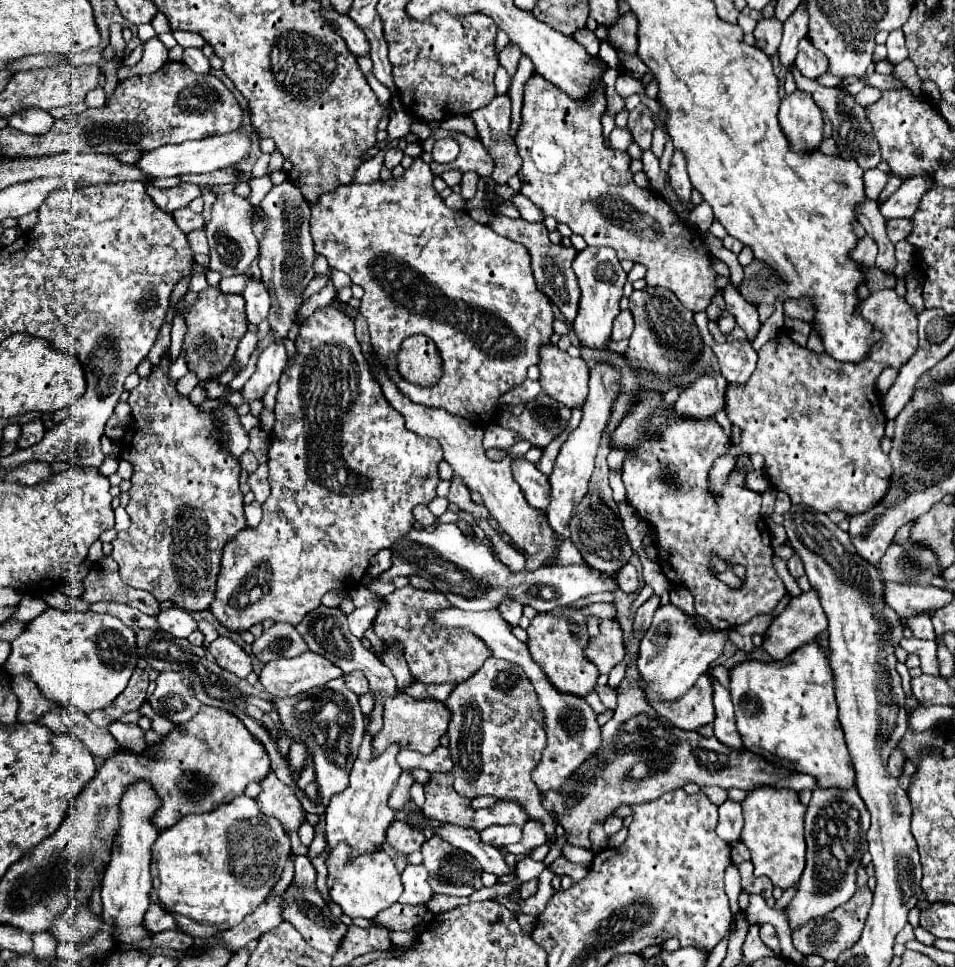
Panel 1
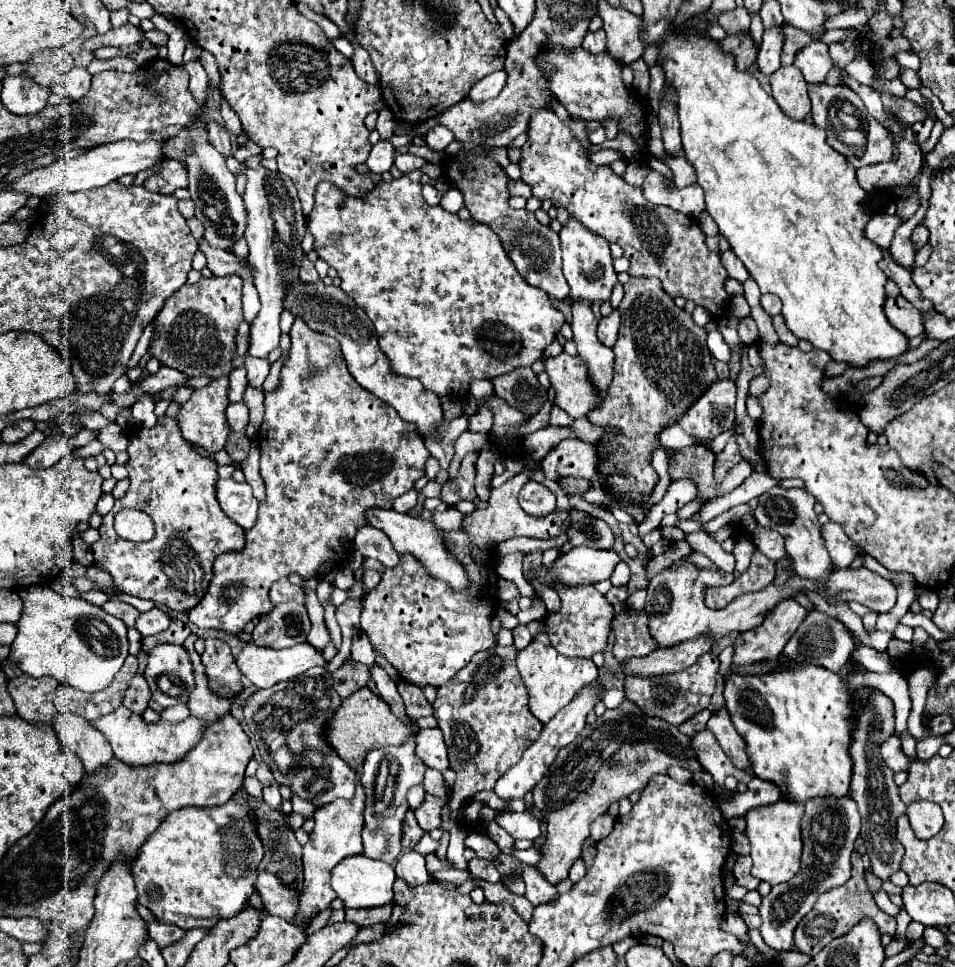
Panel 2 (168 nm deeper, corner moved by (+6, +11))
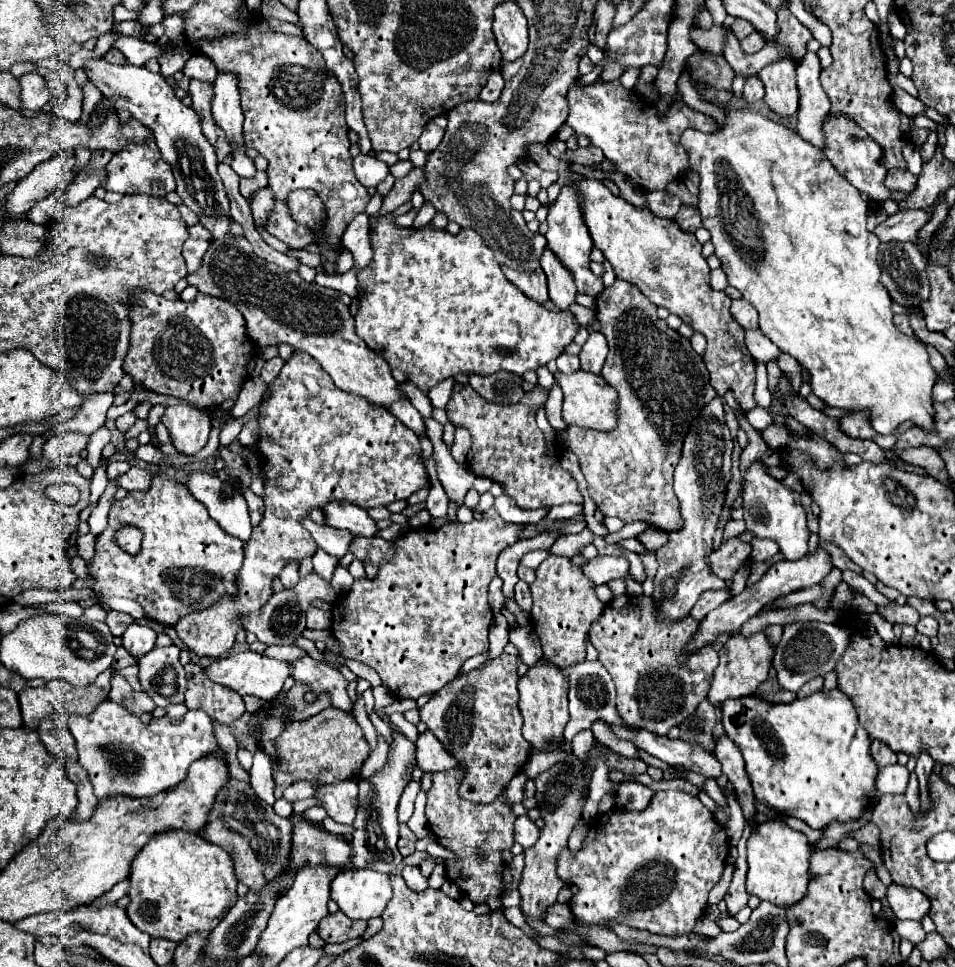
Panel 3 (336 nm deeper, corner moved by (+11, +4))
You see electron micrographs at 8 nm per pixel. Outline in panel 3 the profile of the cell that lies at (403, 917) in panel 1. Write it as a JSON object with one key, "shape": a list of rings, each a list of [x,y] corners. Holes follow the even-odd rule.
{"shape":[[[330,913],[324,921],[320,921],[316,933],[324,943],[342,943],[348,939],[358,939],[366,929],[364,921],[352,921],[344,917],[344,913]]]}

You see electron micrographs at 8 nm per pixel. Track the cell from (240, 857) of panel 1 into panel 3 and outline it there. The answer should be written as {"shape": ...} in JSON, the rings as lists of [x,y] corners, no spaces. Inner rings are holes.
{"shape":[[[164,831],[150,839],[150,843],[138,853],[138,857],[132,863],[130,873],[130,905],[126,907],[126,913],[130,921],[150,937],[164,937],[170,941],[182,941],[192,931],[204,931],[210,933],[220,917],[232,907],[236,901],[236,875],[232,857],[228,851],[220,849],[218,845],[208,843],[206,839],[198,837],[196,833],[186,831]]]}

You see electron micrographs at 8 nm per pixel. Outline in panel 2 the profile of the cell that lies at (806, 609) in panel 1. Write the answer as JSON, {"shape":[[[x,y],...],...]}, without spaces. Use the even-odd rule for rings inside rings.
{"shape":[[[793,598],[777,602],[777,606],[767,614],[761,626],[739,634],[739,638],[735,640],[733,664],[739,666],[757,660],[777,660],[807,614],[809,610]]]}

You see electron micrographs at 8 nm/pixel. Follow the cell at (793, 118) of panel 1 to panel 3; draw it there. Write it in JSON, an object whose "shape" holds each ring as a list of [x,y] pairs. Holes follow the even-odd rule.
{"shape":[[[788,59],[774,61],[760,69],[758,79],[762,81],[766,95],[764,101],[778,115],[794,115],[798,111],[798,89],[796,89],[796,65]]]}

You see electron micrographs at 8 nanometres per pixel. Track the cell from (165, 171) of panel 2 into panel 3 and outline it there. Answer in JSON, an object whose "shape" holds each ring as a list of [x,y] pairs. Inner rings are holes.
{"shape":[[[148,137],[148,141],[128,145],[128,149],[120,149],[120,153],[116,153],[112,157],[112,161],[106,165],[106,169],[108,169],[108,179],[106,179],[106,185],[104,185],[106,191],[116,191],[116,193],[148,193],[148,195],[164,197],[166,193],[176,189],[172,169],[162,159],[162,155],[160,155],[158,147],[154,145],[152,137]]]}

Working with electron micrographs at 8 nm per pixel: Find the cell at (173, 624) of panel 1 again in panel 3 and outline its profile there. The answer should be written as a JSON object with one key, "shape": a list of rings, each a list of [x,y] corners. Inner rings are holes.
{"shape":[[[132,623],[126,633],[122,635],[122,645],[124,649],[134,657],[134,659],[140,659],[144,657],[152,647],[154,647],[154,641],[156,641],[156,631],[146,627],[146,625],[140,625],[140,623]]]}

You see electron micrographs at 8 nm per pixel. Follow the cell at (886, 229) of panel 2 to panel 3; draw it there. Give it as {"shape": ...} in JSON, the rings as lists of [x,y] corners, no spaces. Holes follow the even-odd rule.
{"shape":[[[900,209],[876,227],[876,237],[880,241],[914,241],[930,217],[932,209]]]}

